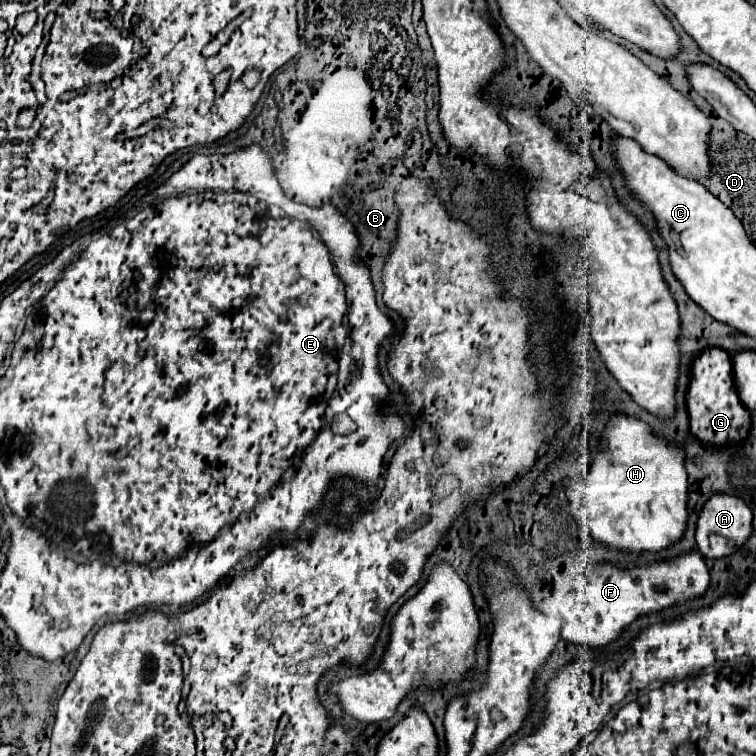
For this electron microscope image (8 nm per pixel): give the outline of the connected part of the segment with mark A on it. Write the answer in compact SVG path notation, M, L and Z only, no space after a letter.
M713 494L699 514L697 534L695 534L697 550L705 558L719 560L719 558L735 554L749 540L751 534L753 534L753 512L751 512L751 508L743 500L737 500L735 496Z

